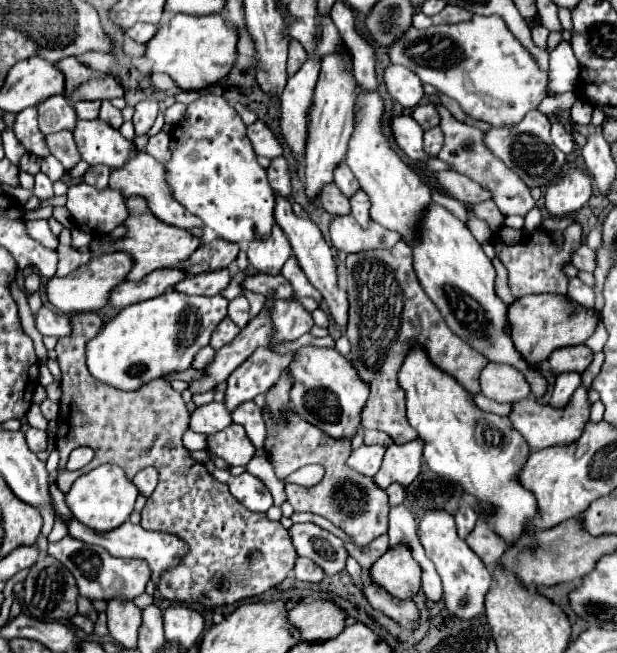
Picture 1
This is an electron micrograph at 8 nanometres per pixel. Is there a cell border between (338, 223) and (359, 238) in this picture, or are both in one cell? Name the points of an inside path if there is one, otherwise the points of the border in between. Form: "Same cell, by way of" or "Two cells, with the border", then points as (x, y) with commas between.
Same cell, by way of (346, 232)

